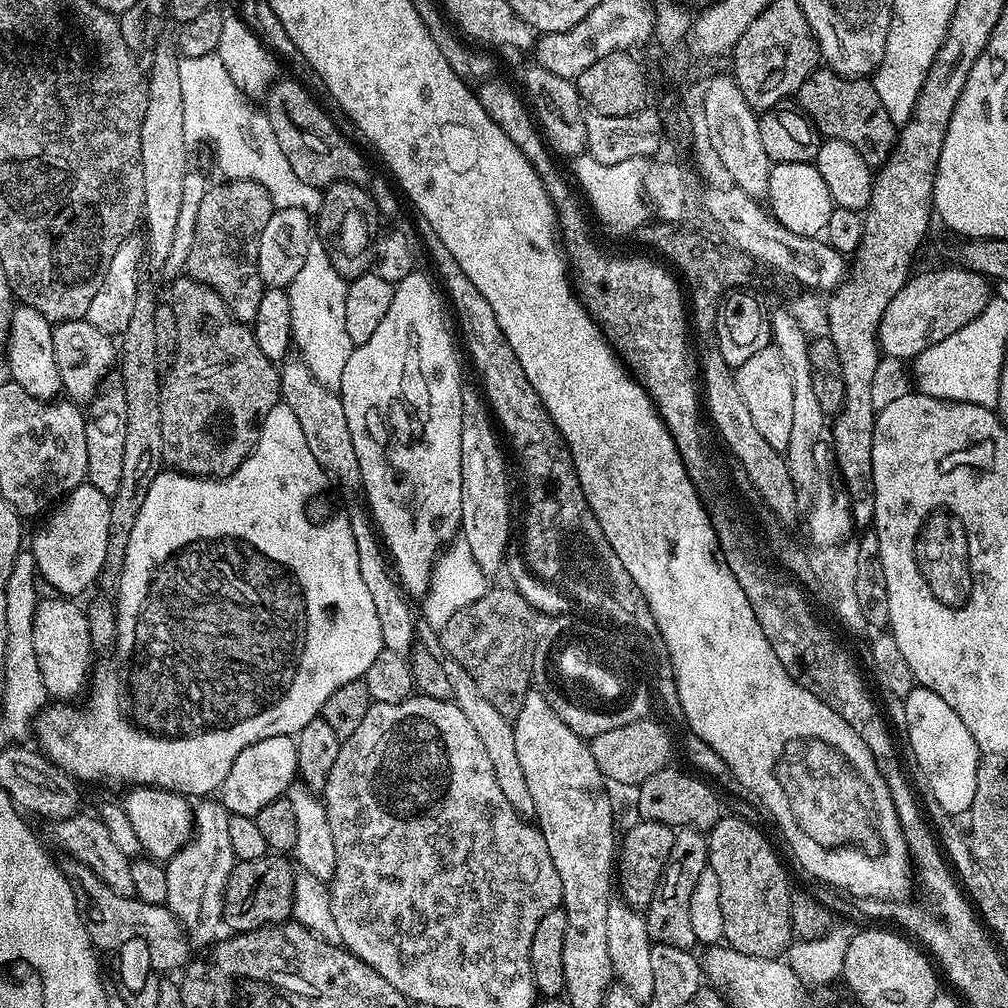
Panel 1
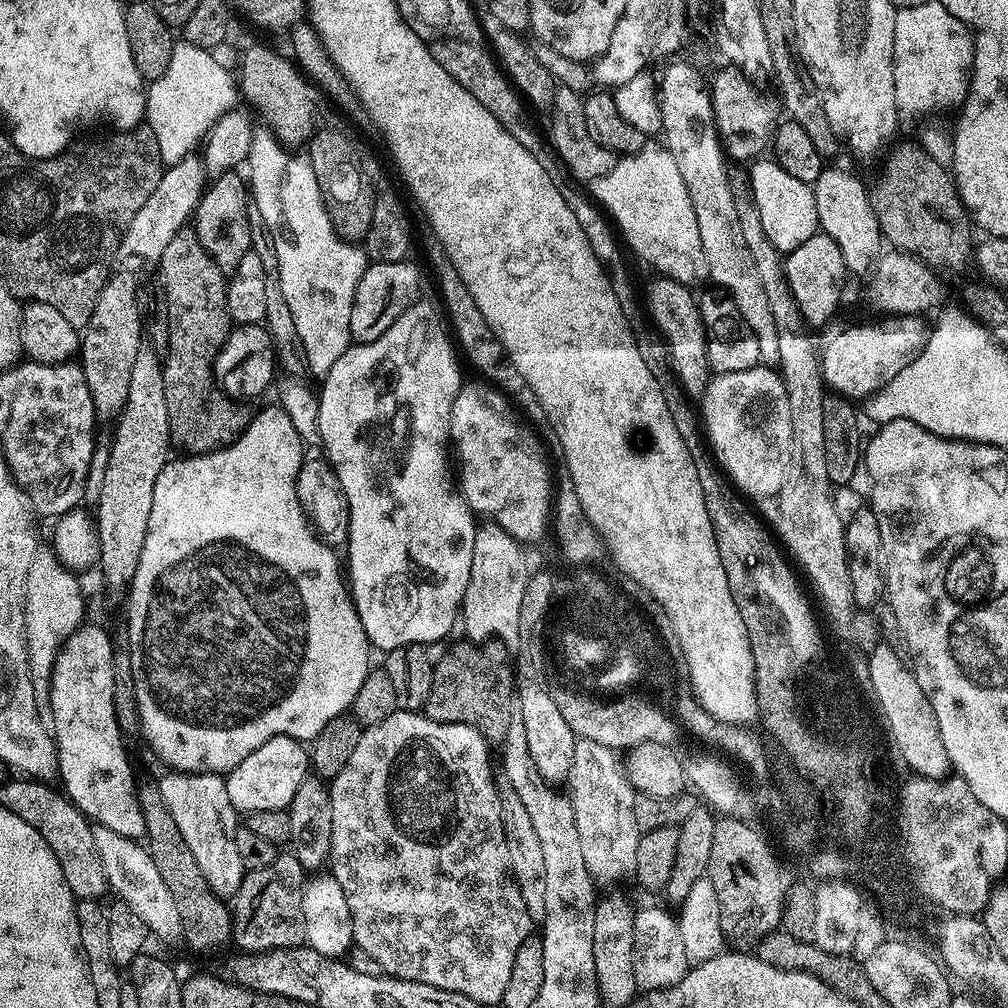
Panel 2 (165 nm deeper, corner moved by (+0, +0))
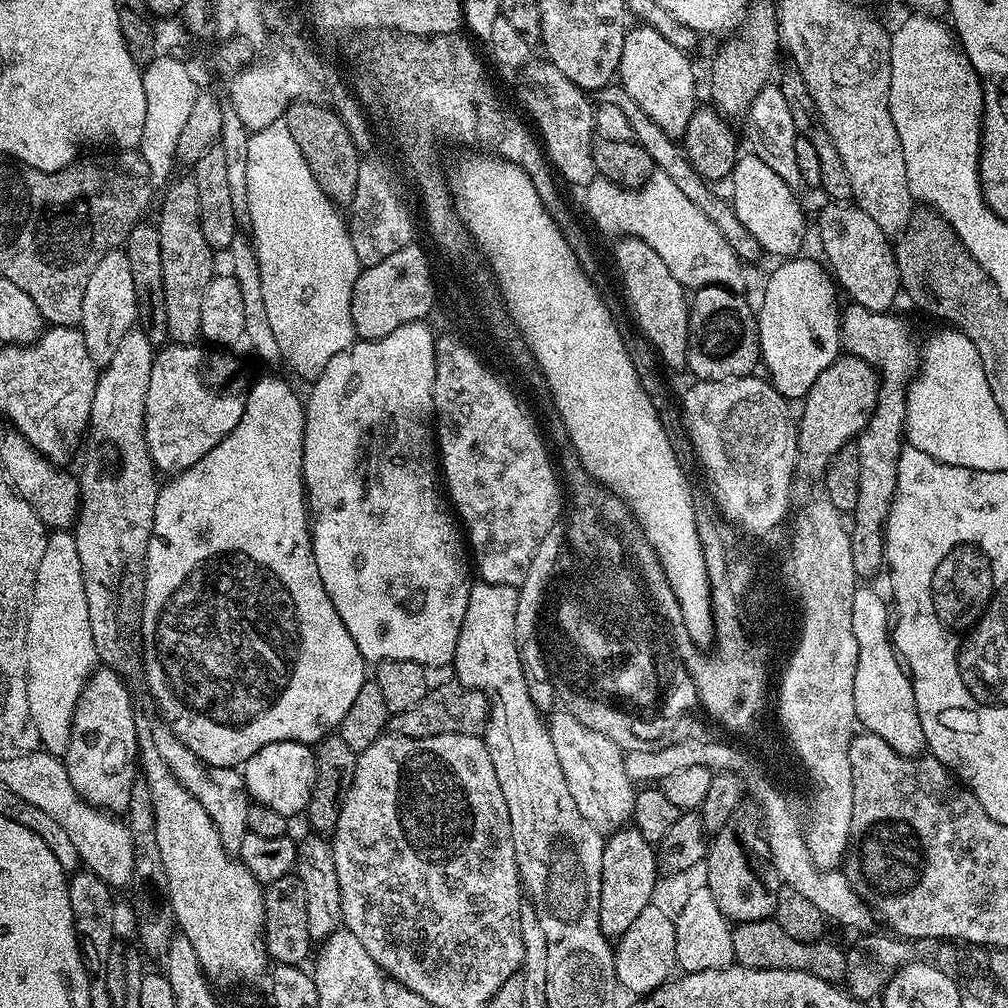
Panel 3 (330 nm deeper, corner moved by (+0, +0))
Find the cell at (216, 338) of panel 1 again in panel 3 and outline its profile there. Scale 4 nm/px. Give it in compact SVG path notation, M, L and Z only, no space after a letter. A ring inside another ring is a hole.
M191 174L176 178L177 176L164 190L167 191L164 194L164 205L160 208L160 220L158 219L162 246L162 286L166 298L169 337L177 344L192 344L200 336L202 298L214 275L214 249L208 245L200 229L198 182Z

